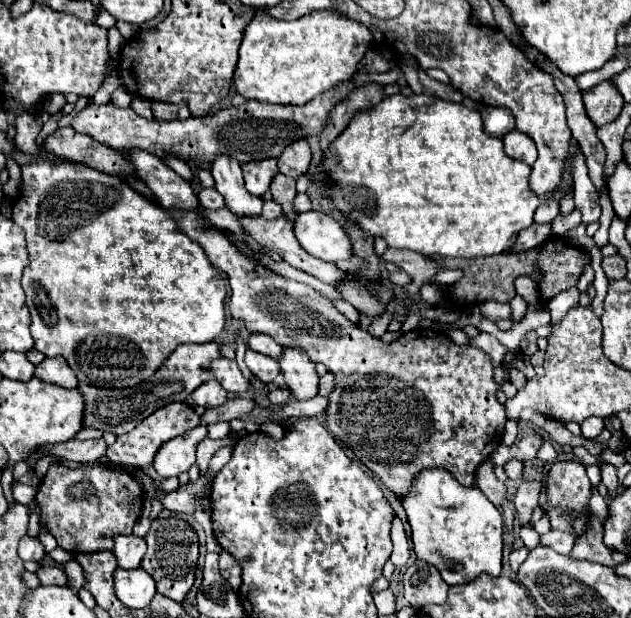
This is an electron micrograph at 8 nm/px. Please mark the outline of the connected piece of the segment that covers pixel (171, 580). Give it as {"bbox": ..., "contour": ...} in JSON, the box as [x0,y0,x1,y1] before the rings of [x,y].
{"bbox":[141,518,199,602],"contour":[[[155,518],[145,540],[147,540],[147,554],[141,560],[141,568],[155,580],[159,594],[175,602],[183,602],[183,598],[193,586],[199,558],[199,540],[195,530],[181,518]]]}

